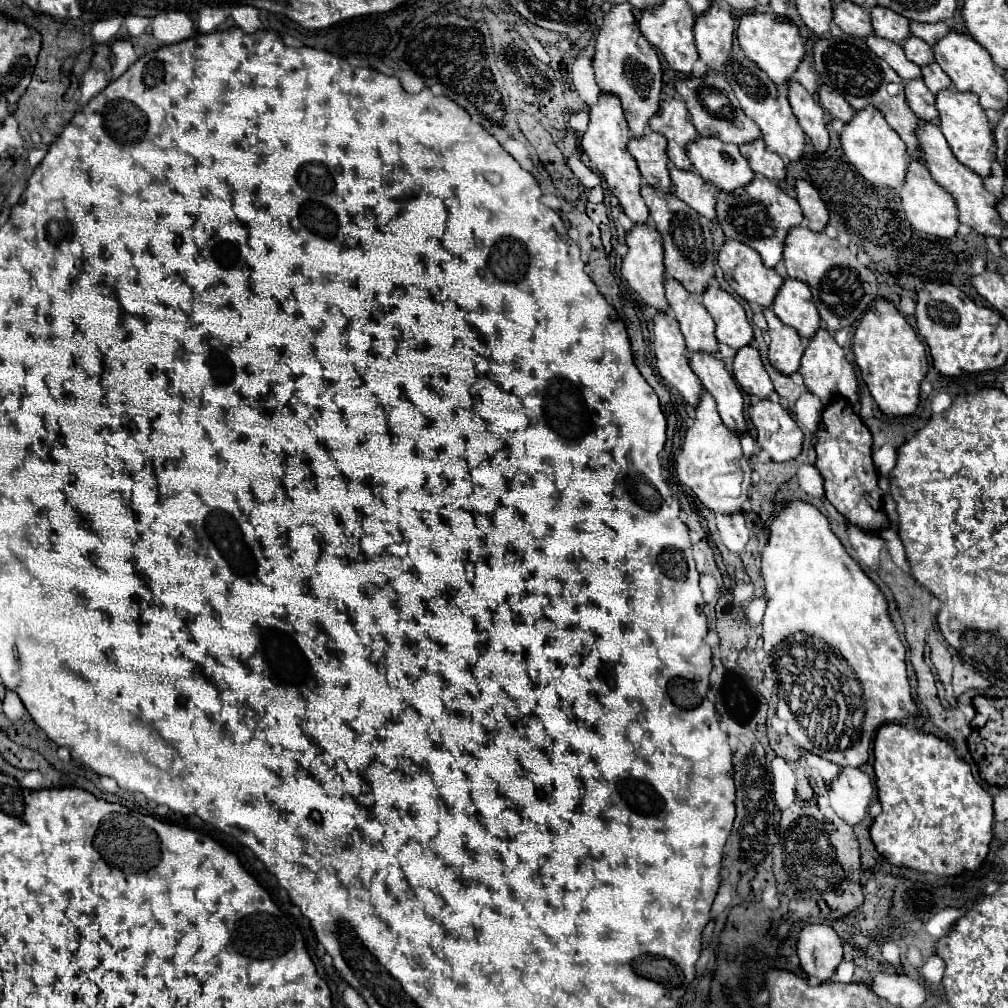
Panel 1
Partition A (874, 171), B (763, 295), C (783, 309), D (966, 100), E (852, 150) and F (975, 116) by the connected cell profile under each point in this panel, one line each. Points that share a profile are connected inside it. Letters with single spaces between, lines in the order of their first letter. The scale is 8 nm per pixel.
A E
B
C
D F

